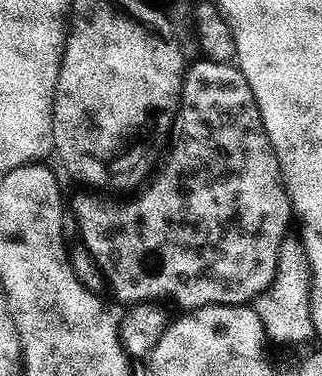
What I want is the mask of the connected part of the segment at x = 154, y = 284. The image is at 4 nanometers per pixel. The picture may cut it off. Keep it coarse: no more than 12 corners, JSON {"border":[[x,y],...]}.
{"border":[[185,69],[169,164],[73,196],[124,306],[252,305],[290,231],[255,94]]}

